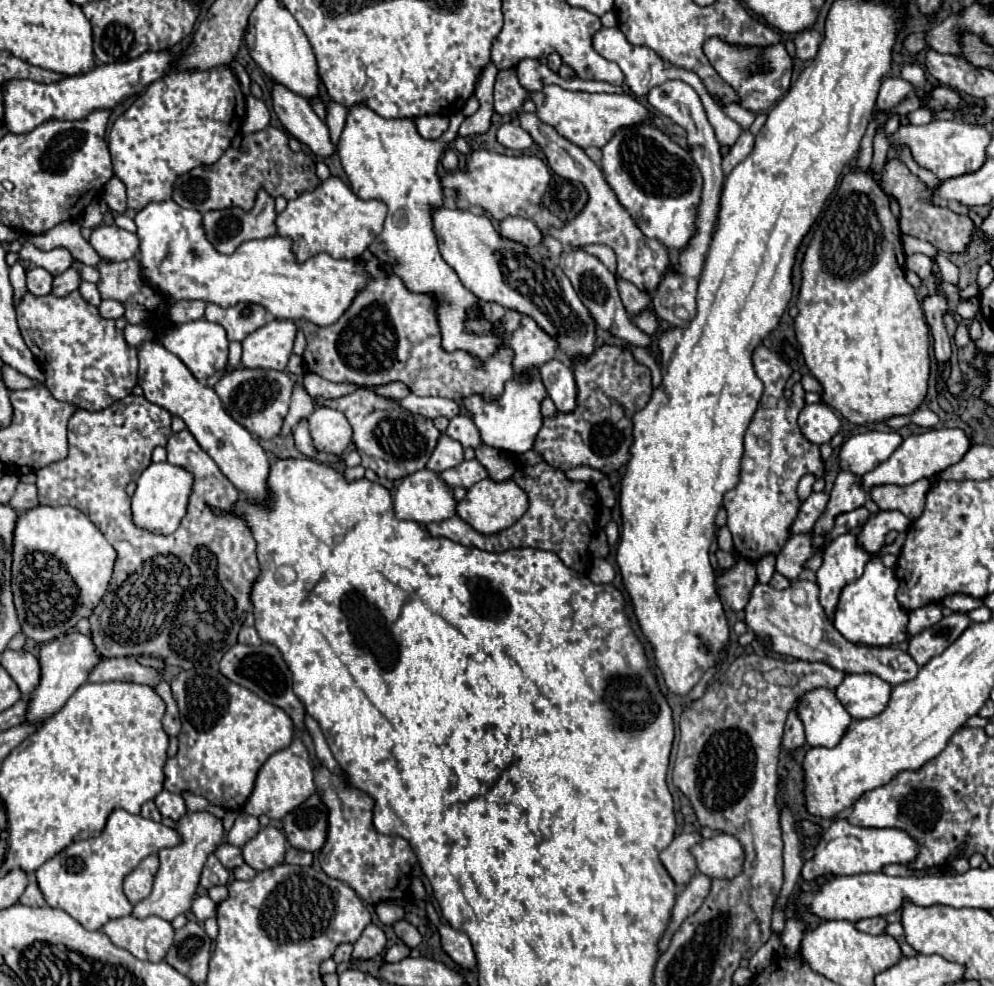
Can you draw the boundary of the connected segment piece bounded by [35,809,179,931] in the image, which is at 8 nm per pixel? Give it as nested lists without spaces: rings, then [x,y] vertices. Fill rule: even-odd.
[[[115,809],[107,817],[101,835],[75,841],[55,857],[45,861],[37,871],[37,885],[49,907],[59,907],[89,931],[99,931],[109,919],[133,913],[133,905],[123,895],[123,879],[151,853],[179,843],[175,829],[155,823],[125,809]]]

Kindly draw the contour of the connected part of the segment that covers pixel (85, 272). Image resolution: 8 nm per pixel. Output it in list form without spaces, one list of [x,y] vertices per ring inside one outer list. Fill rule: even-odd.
[[[73,261],[73,267],[81,267],[81,277],[83,277],[83,281],[99,283],[99,271],[97,271],[95,267],[87,267],[87,265],[81,265],[79,261]]]

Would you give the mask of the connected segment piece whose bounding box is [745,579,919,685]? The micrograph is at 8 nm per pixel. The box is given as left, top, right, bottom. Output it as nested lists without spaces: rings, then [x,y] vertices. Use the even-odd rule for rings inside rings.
[[[793,581],[791,587],[777,591],[769,585],[757,583],[753,589],[753,595],[745,607],[745,623],[755,633],[757,639],[763,639],[767,649],[789,655],[801,661],[819,661],[825,663],[837,671],[843,673],[873,673],[881,679],[885,679],[889,685],[899,685],[903,681],[909,681],[917,675],[919,665],[913,661],[913,657],[897,647],[863,647],[849,643],[827,619],[825,609],[819,603],[819,589],[811,581]],[[791,591],[805,591],[807,599],[805,603],[797,605],[791,599]]]

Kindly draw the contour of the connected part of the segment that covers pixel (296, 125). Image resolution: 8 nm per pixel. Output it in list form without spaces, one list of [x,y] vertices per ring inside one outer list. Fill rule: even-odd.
[[[273,85],[273,111],[277,113],[283,127],[303,145],[307,145],[311,153],[323,159],[333,157],[337,147],[331,143],[329,129],[315,115],[307,99],[287,91],[283,85]]]

